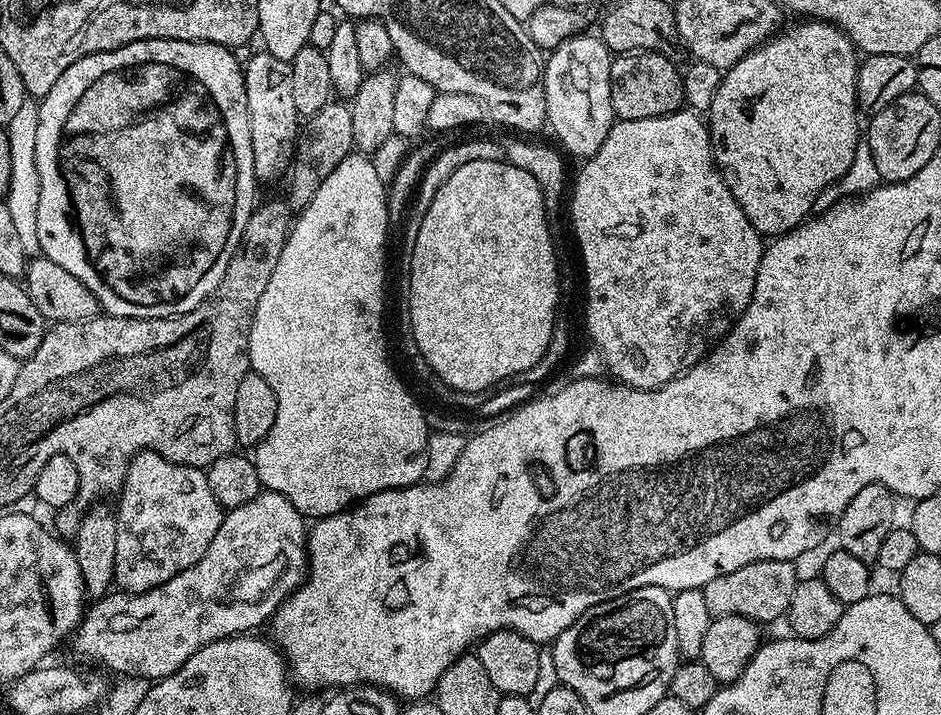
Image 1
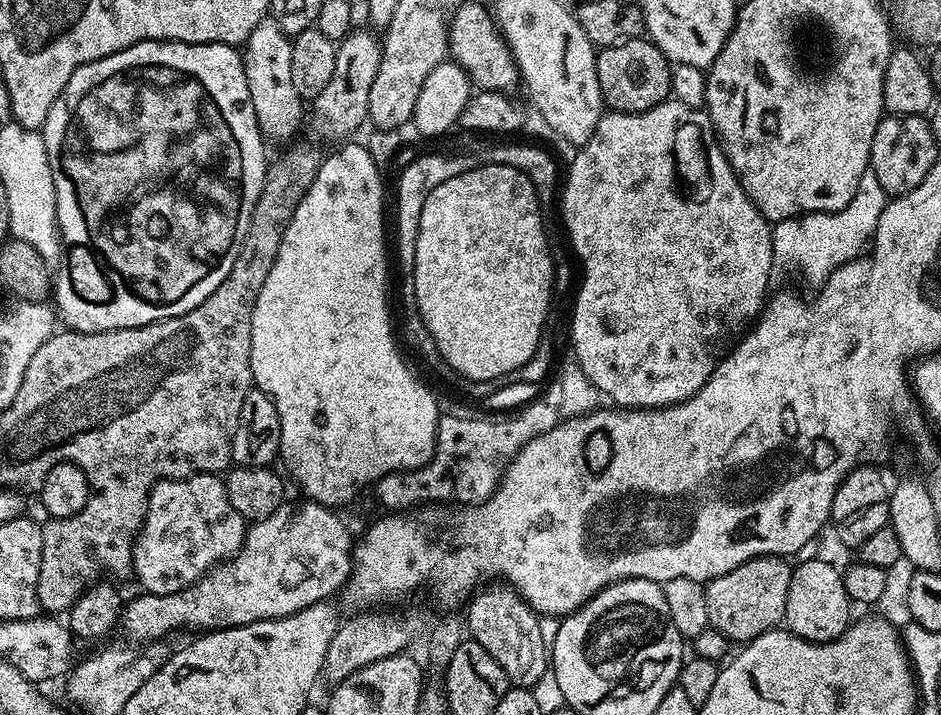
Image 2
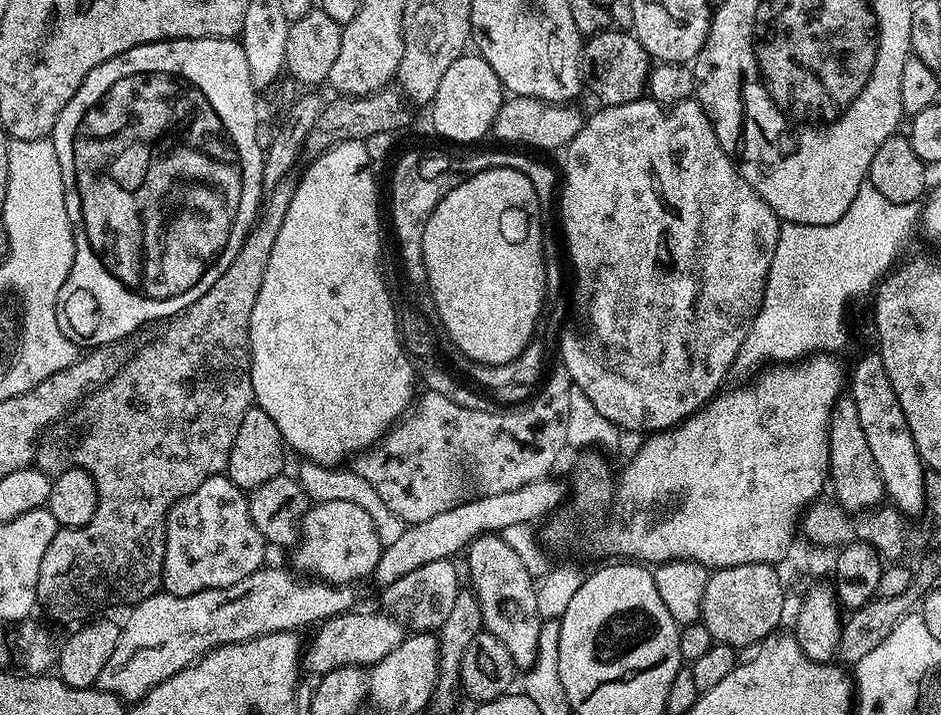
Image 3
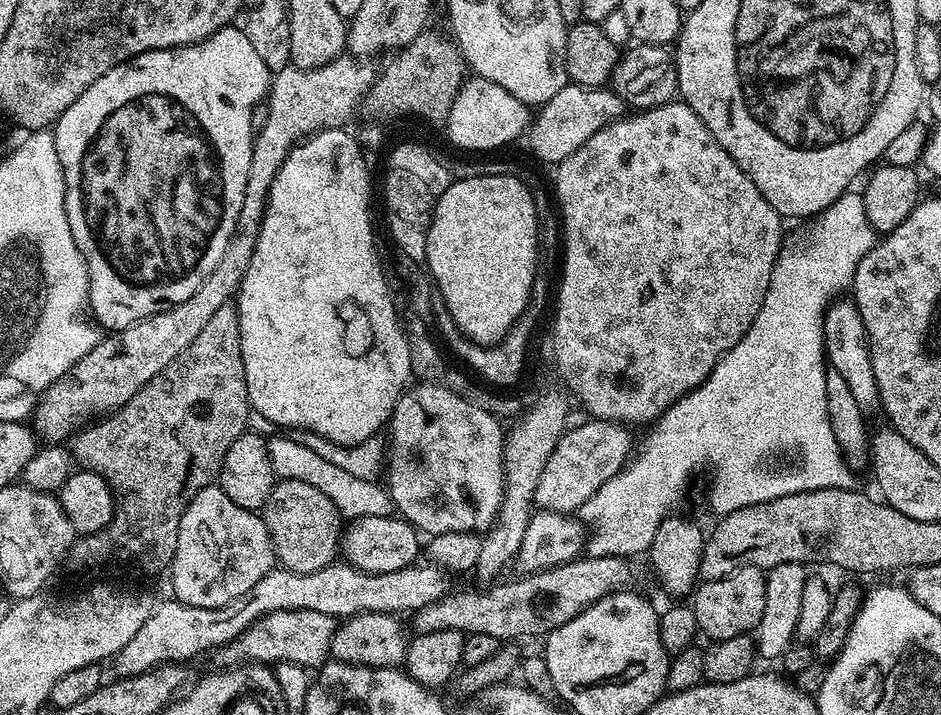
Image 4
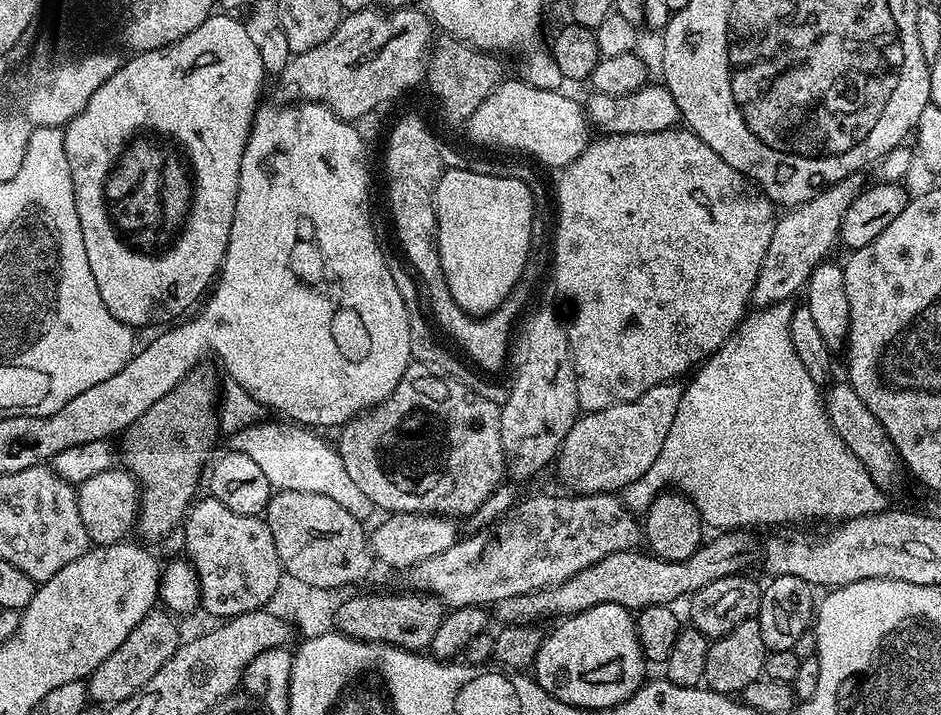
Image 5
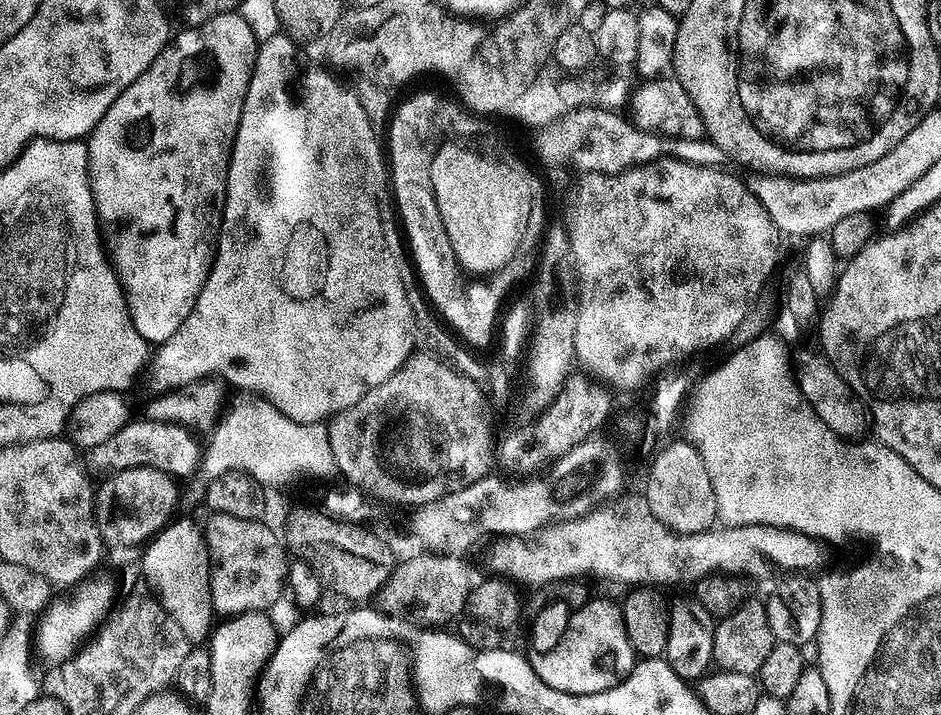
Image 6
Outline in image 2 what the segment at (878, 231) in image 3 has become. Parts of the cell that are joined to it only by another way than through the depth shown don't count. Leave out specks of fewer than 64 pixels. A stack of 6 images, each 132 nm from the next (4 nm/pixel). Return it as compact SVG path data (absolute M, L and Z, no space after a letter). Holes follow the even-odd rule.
M872 171L862 174L854 198L837 212L808 212L789 220L777 220L772 224L772 262L773 265L785 264L793 268L808 284L819 286L830 278L835 268L856 259L869 247L872 235L876 232L878 218L888 204L889 197L884 195L878 178Z

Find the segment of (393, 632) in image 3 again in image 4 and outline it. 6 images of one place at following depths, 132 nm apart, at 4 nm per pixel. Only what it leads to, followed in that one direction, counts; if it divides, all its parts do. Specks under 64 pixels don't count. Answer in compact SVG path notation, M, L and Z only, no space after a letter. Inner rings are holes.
M590 556L571 560L568 564L559 564L556 568L546 568L531 574L521 575L521 580L512 580L509 584L493 583L485 592L451 591L441 600L430 602L430 606L422 606L411 617L410 628L417 636L434 634L434 630L458 630L465 634L477 632L490 634L498 642L516 642L519 636L547 637L555 628L561 628L570 618L582 614L594 602L598 602L609 592L619 592L627 589L632 580L632 568L627 559L622 556ZM280 610L255 620L245 632L238 634L228 644L223 644L218 649L221 665L240 666L245 662L263 662L268 666L277 664L297 664L309 670L316 670L329 659L332 650L332 639L336 633L337 617L322 614L319 610Z

